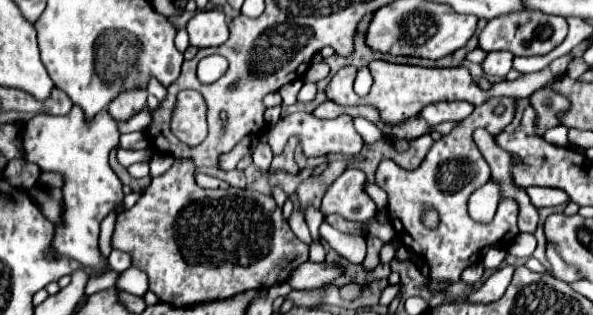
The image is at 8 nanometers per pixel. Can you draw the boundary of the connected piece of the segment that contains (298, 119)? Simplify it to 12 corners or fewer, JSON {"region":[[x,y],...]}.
{"region":[[291,114],[269,128],[273,154],[291,136],[305,156],[357,154],[353,118]]}

